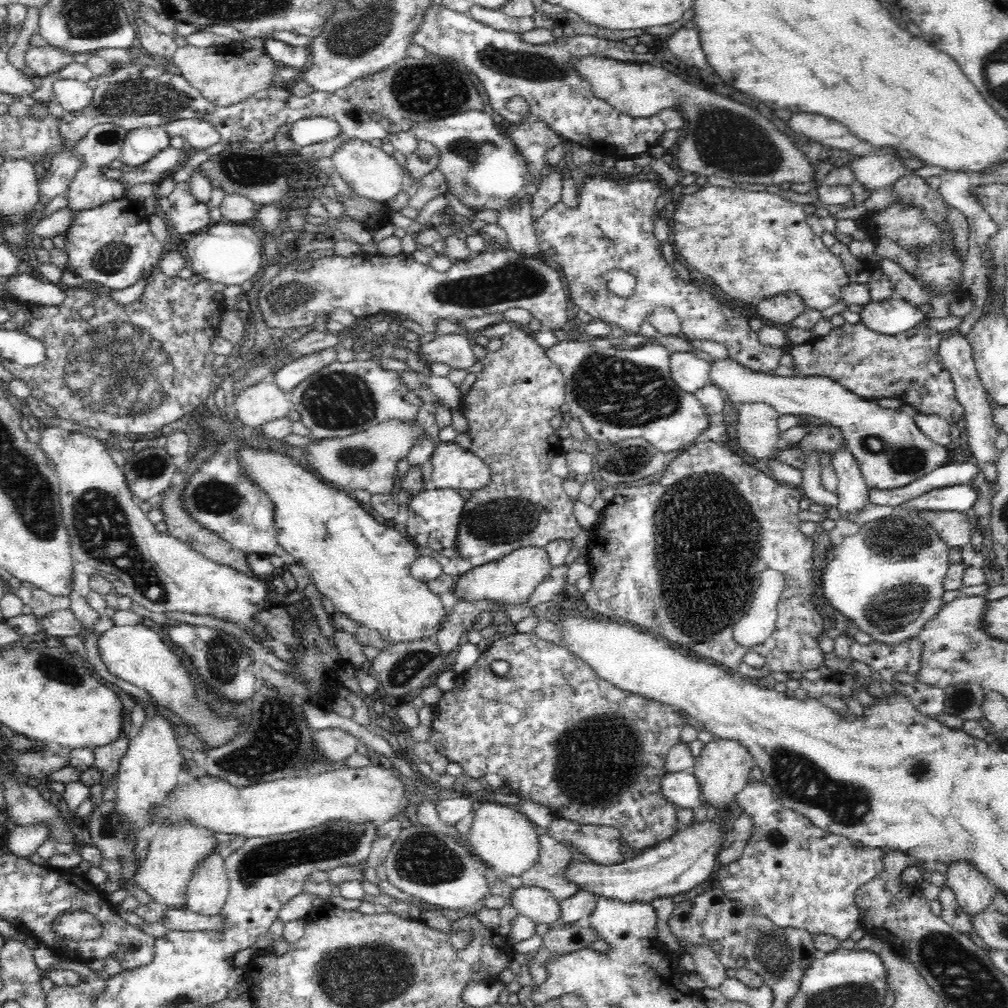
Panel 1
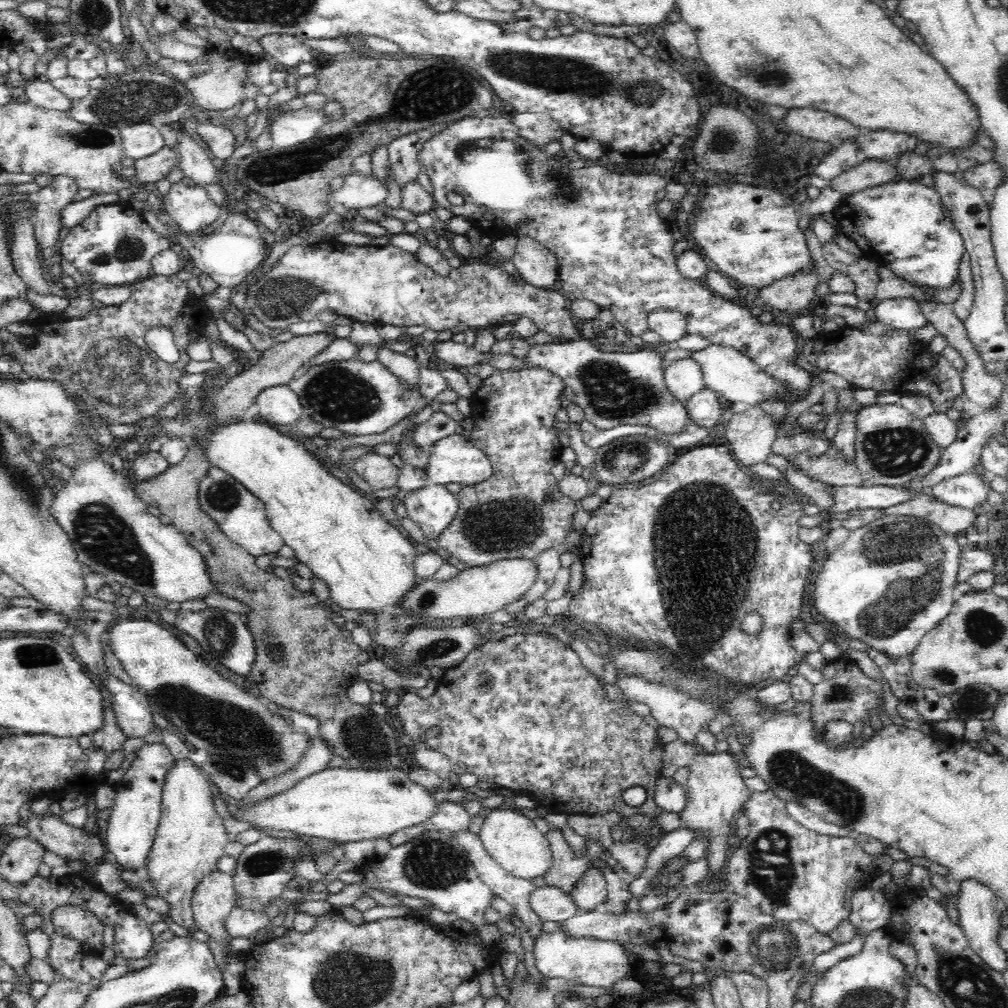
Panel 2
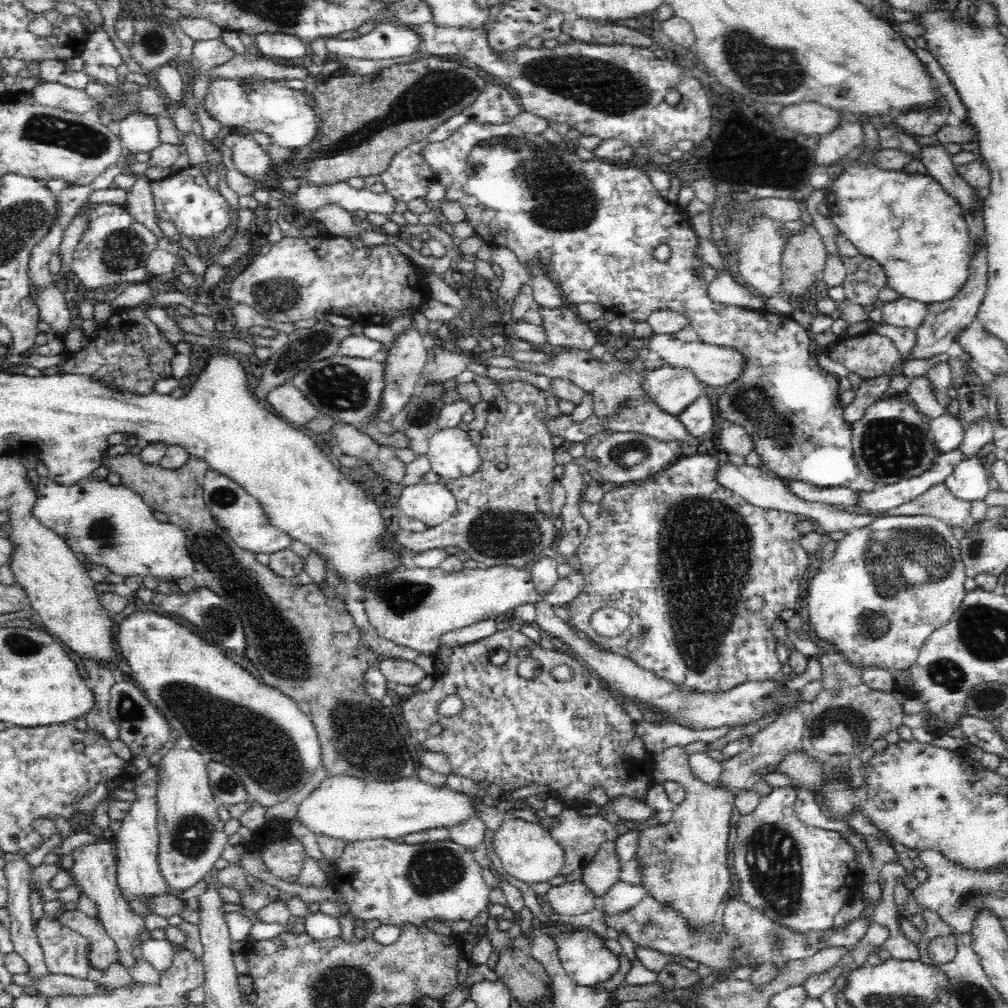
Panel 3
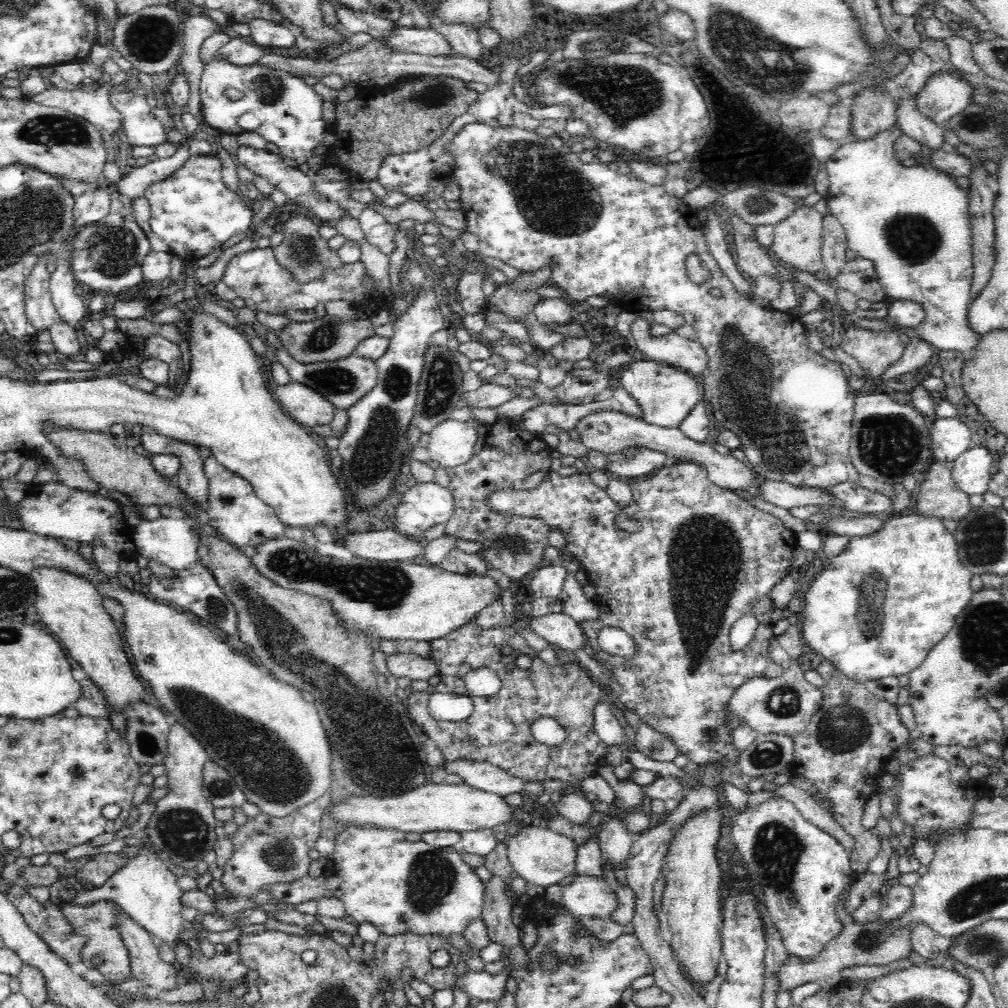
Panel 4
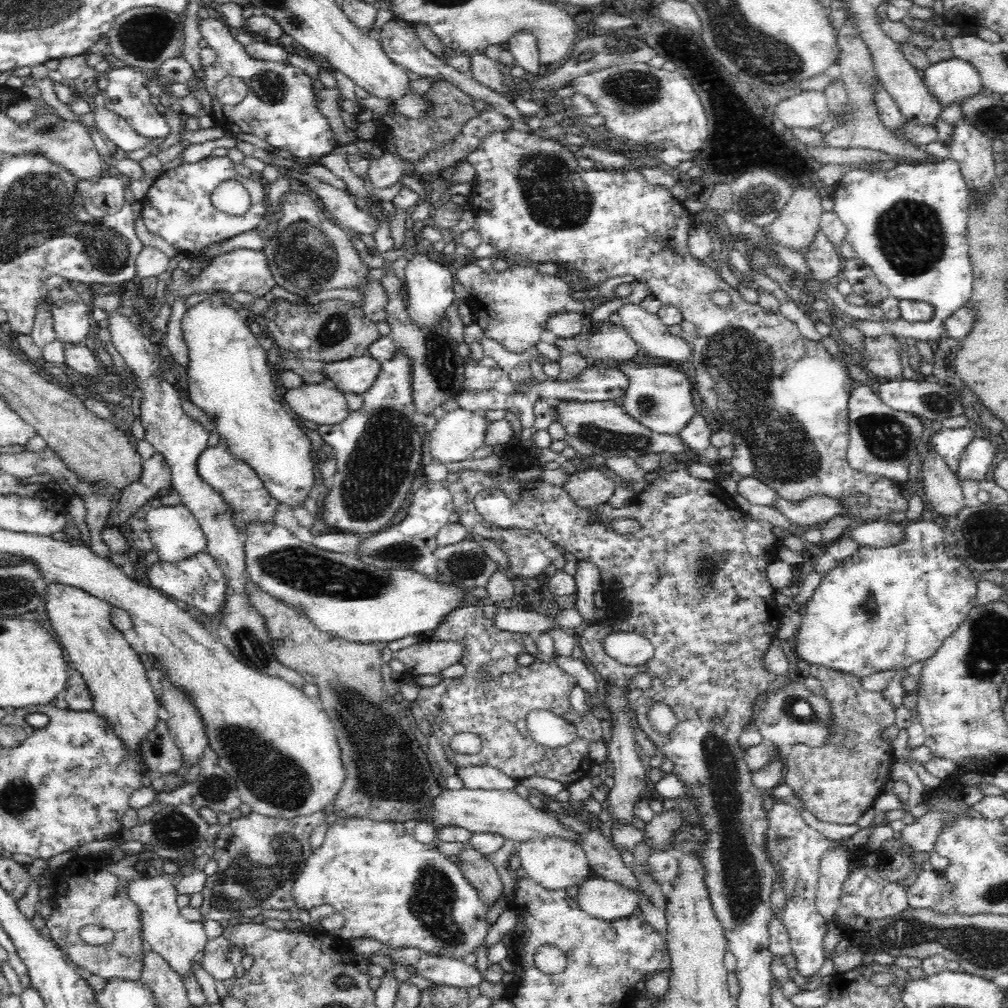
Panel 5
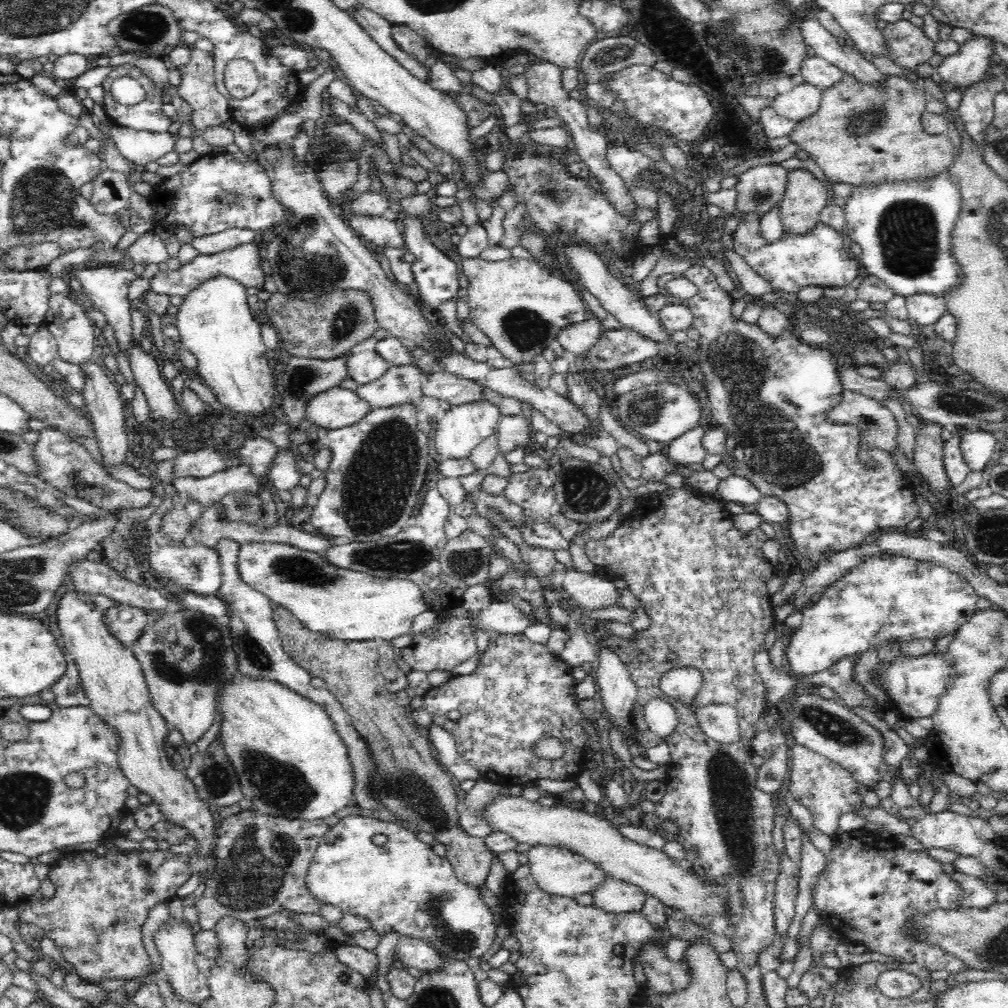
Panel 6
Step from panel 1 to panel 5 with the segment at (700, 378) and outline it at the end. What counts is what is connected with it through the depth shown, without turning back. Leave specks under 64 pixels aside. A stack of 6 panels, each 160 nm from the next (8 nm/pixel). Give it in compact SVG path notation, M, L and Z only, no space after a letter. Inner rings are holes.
M633 361L616 362L612 366L628 375L630 379L624 396L618 402L628 416L646 425L650 431L679 435L687 422L698 412L692 404L691 391L694 388L683 372L668 366L636 364Z

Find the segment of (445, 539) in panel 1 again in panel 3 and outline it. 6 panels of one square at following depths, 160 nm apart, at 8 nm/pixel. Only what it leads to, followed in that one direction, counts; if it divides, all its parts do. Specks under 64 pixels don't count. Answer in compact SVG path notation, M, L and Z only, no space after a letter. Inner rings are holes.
M420 482L404 487L398 506L401 514L417 518L430 528L447 521L455 513L458 501L446 486Z

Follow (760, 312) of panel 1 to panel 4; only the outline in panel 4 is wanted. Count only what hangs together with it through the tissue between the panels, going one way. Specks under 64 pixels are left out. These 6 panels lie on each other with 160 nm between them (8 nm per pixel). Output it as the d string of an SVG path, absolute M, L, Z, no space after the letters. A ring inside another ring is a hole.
M798 203L795 207L796 212L792 212L792 216L788 216L784 222L780 222L775 226L773 243L770 247L781 262L786 263L786 265L804 272L820 275L823 271L821 244L824 216L816 210L814 204Z

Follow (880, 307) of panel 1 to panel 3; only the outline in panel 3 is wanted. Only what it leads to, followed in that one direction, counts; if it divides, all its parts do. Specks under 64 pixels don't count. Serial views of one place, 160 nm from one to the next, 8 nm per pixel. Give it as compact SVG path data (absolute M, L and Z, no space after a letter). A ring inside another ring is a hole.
M901 297L899 300L886 303L881 311L883 314L882 322L895 327L915 329L926 318L928 309L919 301Z

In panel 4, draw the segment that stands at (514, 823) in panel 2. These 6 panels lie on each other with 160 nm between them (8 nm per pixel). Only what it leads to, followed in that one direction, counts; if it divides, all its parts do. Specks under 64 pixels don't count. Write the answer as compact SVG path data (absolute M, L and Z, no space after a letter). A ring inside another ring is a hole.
M545 824L522 826L518 832L512 836L507 845L508 861L516 875L521 876L526 882L538 884L538 886L548 887L558 884L562 878L570 876L576 868L576 843L572 838L557 833L548 828Z

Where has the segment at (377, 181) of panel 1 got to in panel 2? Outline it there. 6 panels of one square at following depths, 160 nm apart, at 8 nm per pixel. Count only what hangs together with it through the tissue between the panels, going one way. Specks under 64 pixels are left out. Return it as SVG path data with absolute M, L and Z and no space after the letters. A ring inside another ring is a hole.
M349 172L344 179L344 185L335 191L332 201L344 205L353 213L358 208L370 208L381 204L389 193L372 176L364 178L358 176L357 172Z

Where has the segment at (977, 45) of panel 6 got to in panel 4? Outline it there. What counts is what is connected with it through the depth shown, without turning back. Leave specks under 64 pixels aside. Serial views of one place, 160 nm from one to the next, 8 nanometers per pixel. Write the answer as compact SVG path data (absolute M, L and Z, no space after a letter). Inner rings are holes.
M937 67L936 73L930 76L928 82L924 84L924 88L917 94L916 103L918 103L918 109L924 115L930 117L937 125L942 125L969 105L969 99L972 98L972 90L974 90L972 83L962 78L962 76L939 71Z

